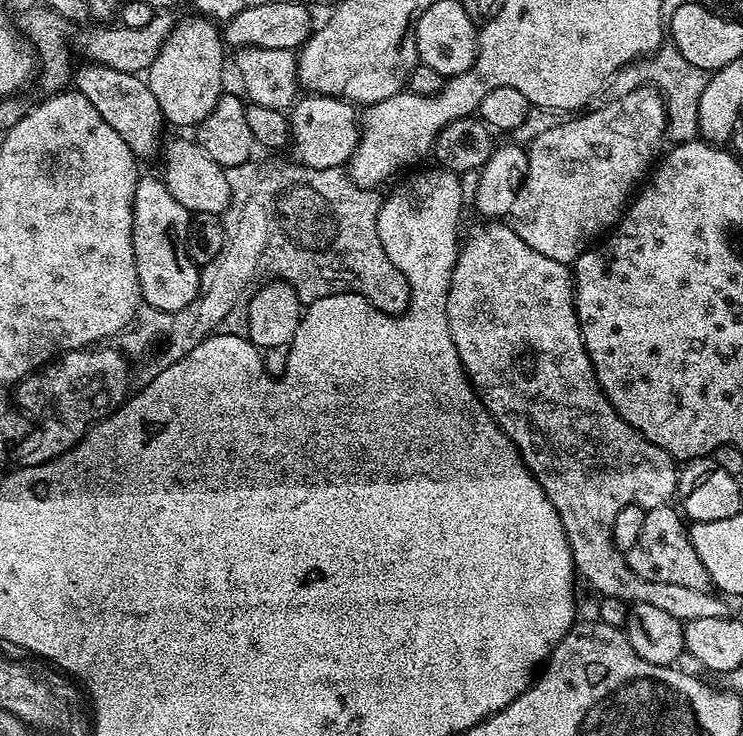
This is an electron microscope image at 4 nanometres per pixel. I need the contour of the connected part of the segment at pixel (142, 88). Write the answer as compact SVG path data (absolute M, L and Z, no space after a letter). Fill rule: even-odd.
M84 62L75 69L74 88L89 100L106 118L106 122L122 137L122 142L130 146L130 150L138 158L152 156L161 151L162 139L160 135L166 129L166 121L162 110L158 106L158 98L150 94L150 86L143 75L122 70L110 70L105 64Z

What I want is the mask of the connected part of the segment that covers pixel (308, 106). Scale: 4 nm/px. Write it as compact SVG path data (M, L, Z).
M301 95L290 109L290 152L293 152L296 155L293 157L306 168L314 170L343 169L352 159L356 143L360 141L360 126L361 121L358 119L357 109L349 101L339 100L337 96Z

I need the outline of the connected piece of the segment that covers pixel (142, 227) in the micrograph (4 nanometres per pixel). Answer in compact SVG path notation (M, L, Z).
M141 175L132 203L132 245L143 303L163 312L177 312L199 296L202 272L188 253L190 214L170 194L159 175Z

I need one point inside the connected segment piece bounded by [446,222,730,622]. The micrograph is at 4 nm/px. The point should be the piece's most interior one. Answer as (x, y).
(512, 312)

